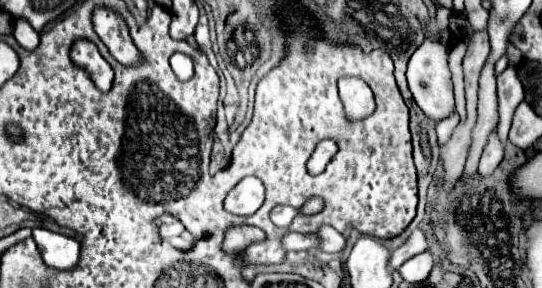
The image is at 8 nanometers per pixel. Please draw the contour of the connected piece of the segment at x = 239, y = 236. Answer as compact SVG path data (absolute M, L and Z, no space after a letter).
M232 227L226 233L226 241L224 241L224 251L228 253L240 253L242 249L246 249L252 241L262 241L266 235L262 229L258 227Z

